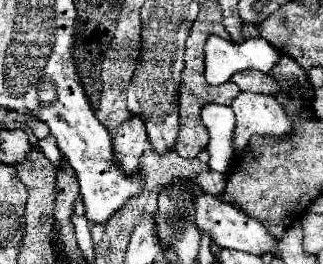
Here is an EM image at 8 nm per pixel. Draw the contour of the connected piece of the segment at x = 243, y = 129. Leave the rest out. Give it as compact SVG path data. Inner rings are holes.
M242 91L234 99L232 109L236 113L234 143L238 153L244 151L248 139L254 133L276 135L276 137L290 133L290 119L286 117L284 109L272 95Z

